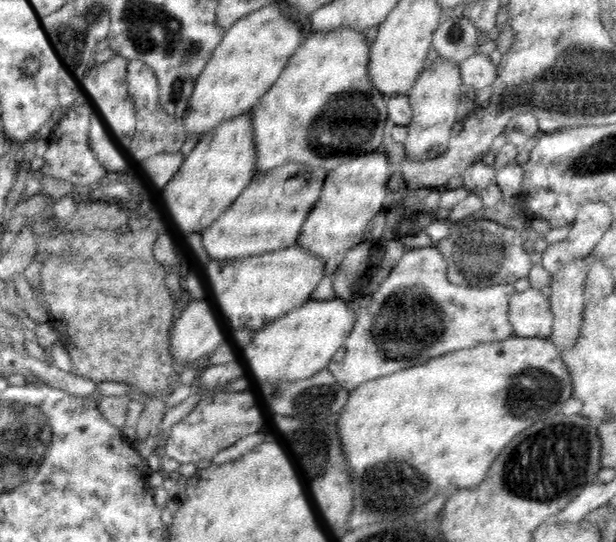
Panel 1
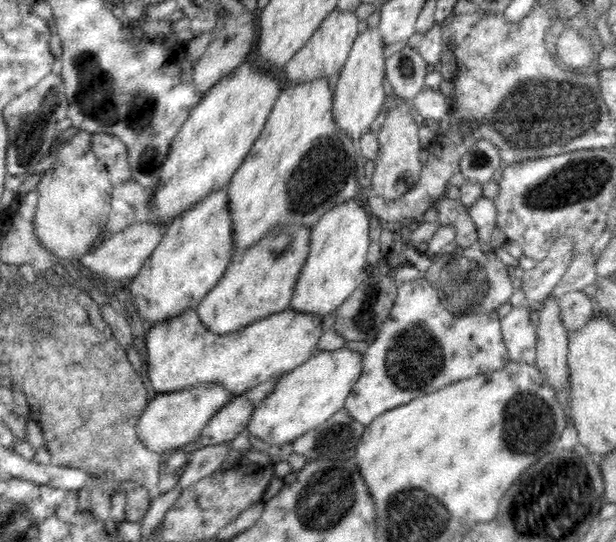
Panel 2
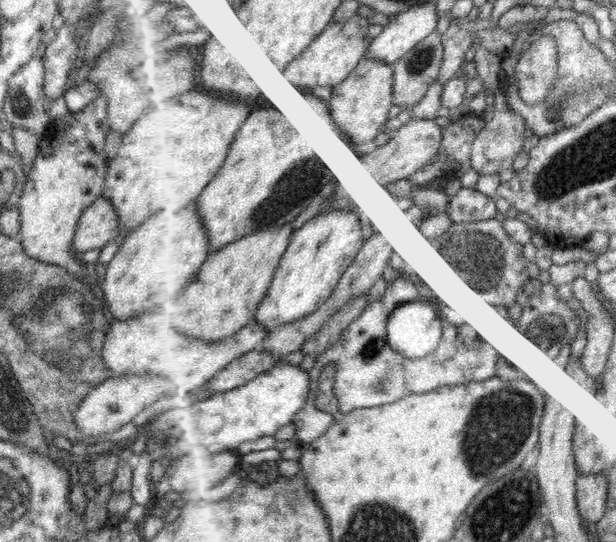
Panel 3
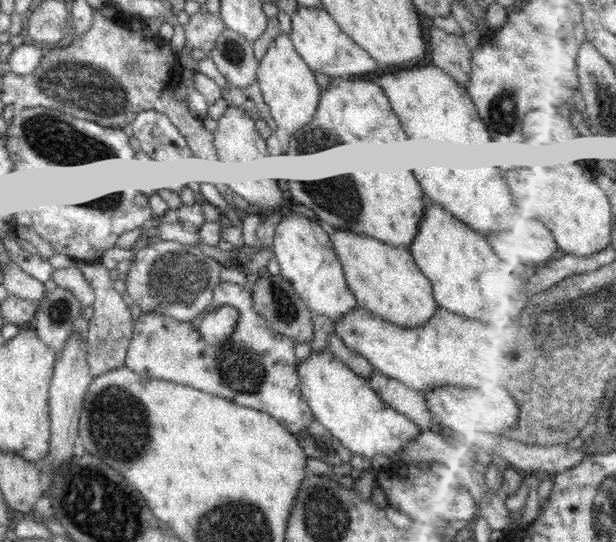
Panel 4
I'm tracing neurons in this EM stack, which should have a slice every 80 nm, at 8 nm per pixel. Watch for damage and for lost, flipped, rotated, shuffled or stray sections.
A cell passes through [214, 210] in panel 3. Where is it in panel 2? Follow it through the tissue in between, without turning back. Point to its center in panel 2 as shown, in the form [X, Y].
[297, 165]

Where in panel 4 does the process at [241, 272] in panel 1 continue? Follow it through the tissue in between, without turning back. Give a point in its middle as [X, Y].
[447, 351]

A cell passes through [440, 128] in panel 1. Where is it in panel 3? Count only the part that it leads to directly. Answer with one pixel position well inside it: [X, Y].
[413, 143]

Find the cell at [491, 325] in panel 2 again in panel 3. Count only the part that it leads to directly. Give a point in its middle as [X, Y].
[369, 376]

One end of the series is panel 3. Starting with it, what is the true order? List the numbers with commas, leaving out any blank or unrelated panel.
3, 4, 2, 1

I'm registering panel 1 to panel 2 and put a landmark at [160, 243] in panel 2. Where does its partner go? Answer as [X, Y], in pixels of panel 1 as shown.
[172, 175]

